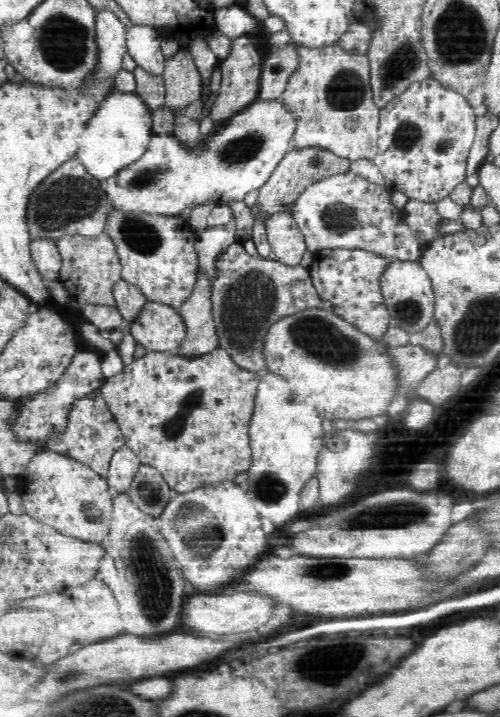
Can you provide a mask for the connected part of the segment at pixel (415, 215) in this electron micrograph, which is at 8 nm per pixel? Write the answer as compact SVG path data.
M409 200L404 208L407 225L412 229L413 236L422 245L421 252L430 247L437 239L442 239L438 226L442 217L438 214L434 203Z

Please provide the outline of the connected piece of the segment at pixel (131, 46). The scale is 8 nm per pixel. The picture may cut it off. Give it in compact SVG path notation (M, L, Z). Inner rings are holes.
M132 25L126 32L126 50L146 72L158 76L163 74L166 57L162 52L161 39L156 28Z

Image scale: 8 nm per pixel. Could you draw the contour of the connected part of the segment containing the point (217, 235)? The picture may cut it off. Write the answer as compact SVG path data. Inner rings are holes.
M233 219L231 222L226 223L224 226L208 226L206 230L198 236L198 240L195 243L195 250L197 251L198 258L200 260L197 262L200 269L198 270L198 276L205 272L210 280L215 278L216 269L215 262L217 258L236 241L237 223Z

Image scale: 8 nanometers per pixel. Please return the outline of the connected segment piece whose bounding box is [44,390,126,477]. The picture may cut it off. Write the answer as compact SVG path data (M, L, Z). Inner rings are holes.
M94 390L86 397L80 397L71 407L67 415L67 426L48 438L44 449L50 449L69 458L77 459L78 462L86 463L94 472L107 476L109 464L113 455L119 448L125 445L125 438L115 421L114 415L106 404L100 390Z

